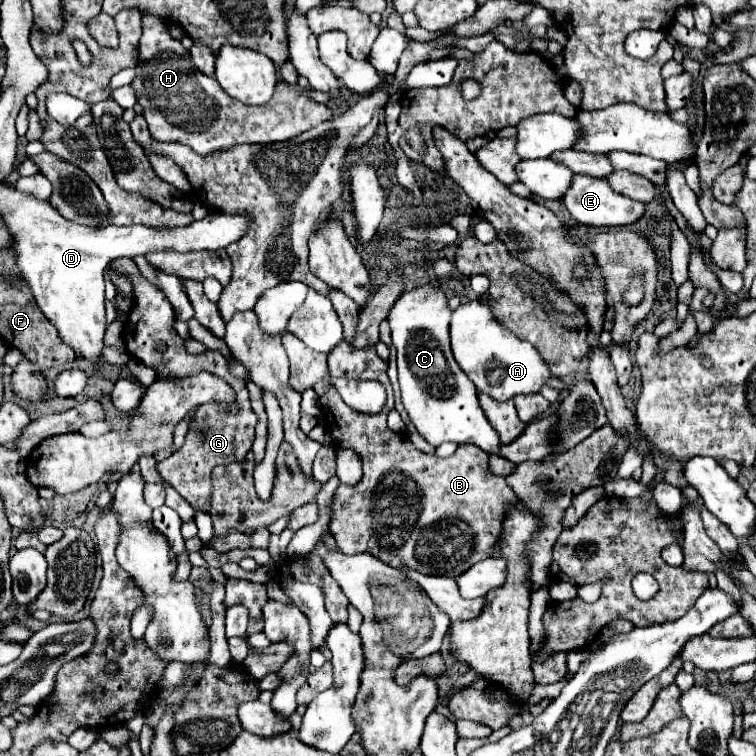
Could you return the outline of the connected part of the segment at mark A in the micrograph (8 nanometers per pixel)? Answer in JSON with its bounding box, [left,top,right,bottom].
[450,300,550,400]

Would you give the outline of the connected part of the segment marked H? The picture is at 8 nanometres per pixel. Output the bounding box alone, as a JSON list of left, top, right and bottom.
[130,16,332,156]

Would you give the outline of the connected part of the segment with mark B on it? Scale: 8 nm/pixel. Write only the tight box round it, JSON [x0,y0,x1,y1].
[314,342,516,578]

